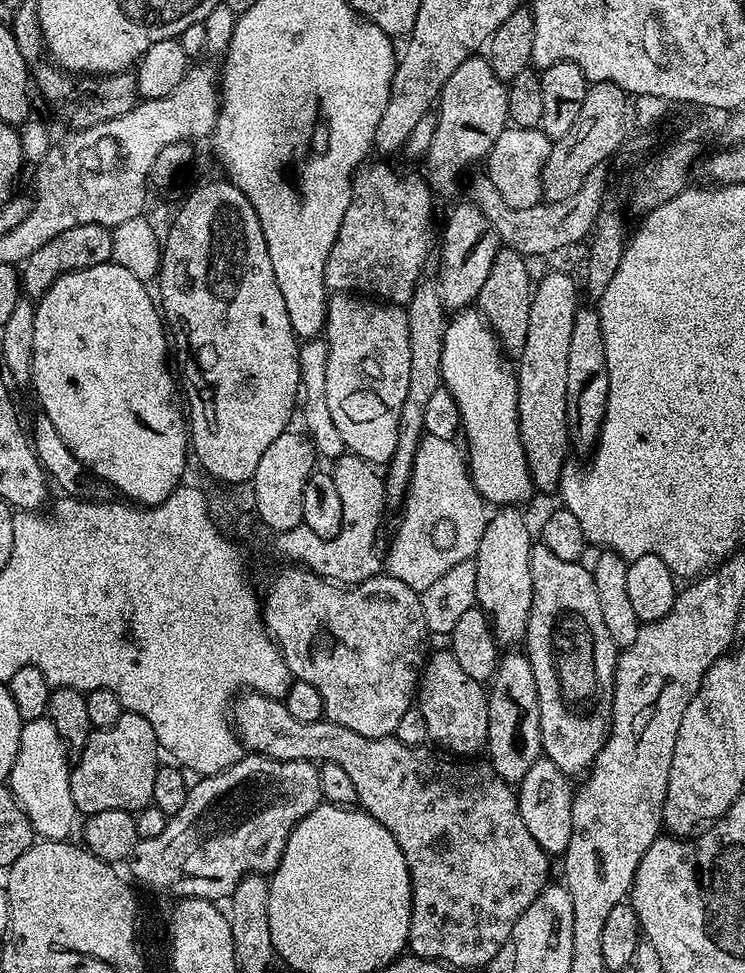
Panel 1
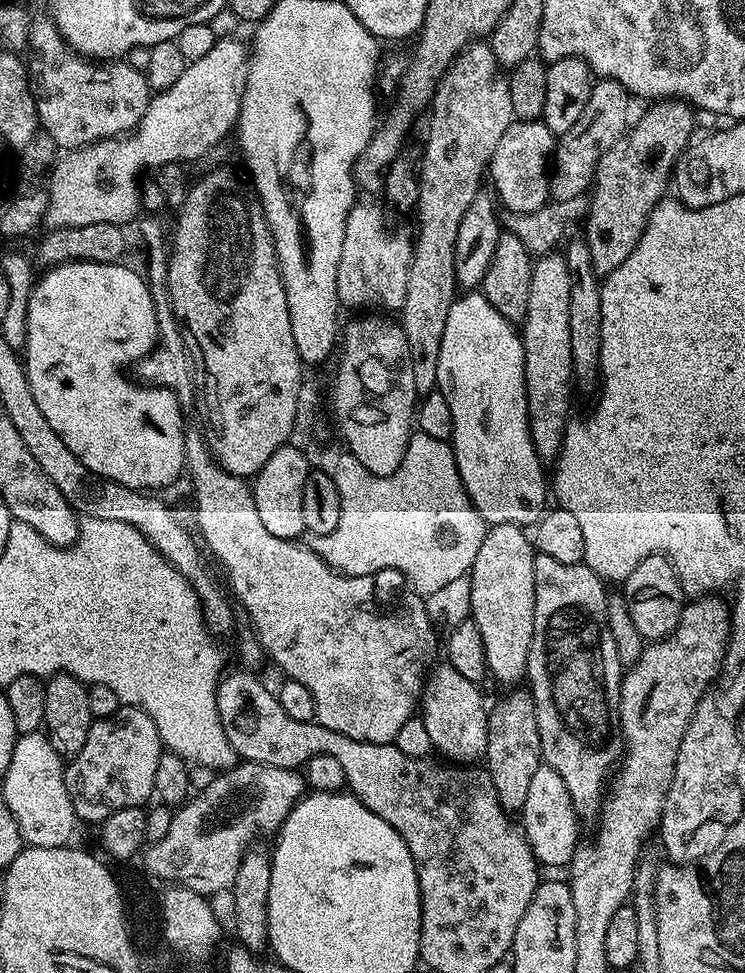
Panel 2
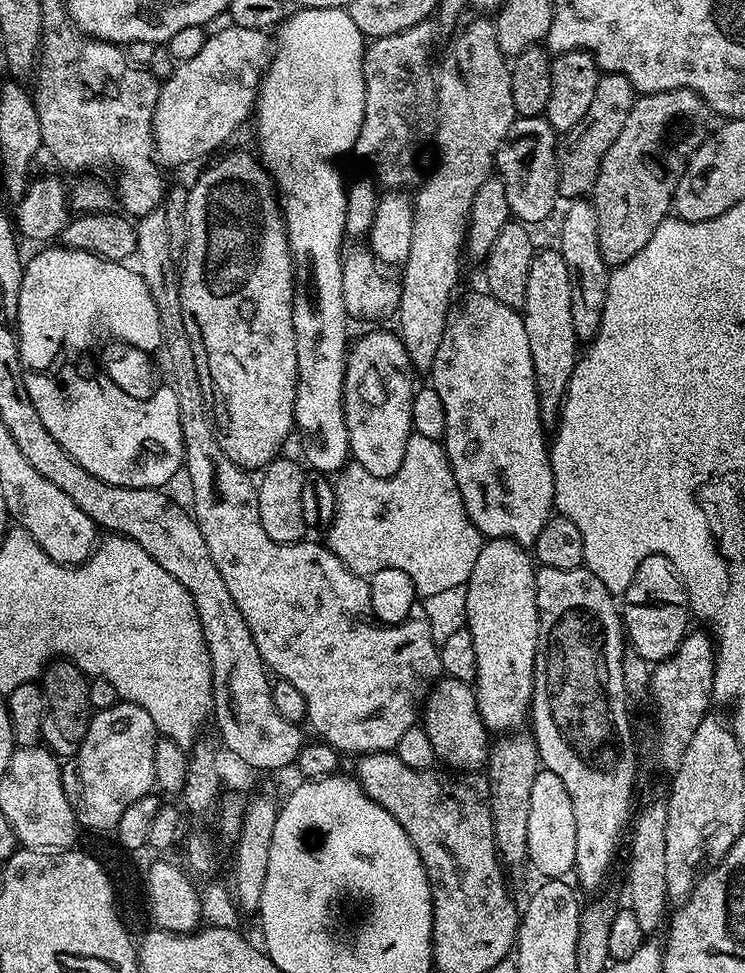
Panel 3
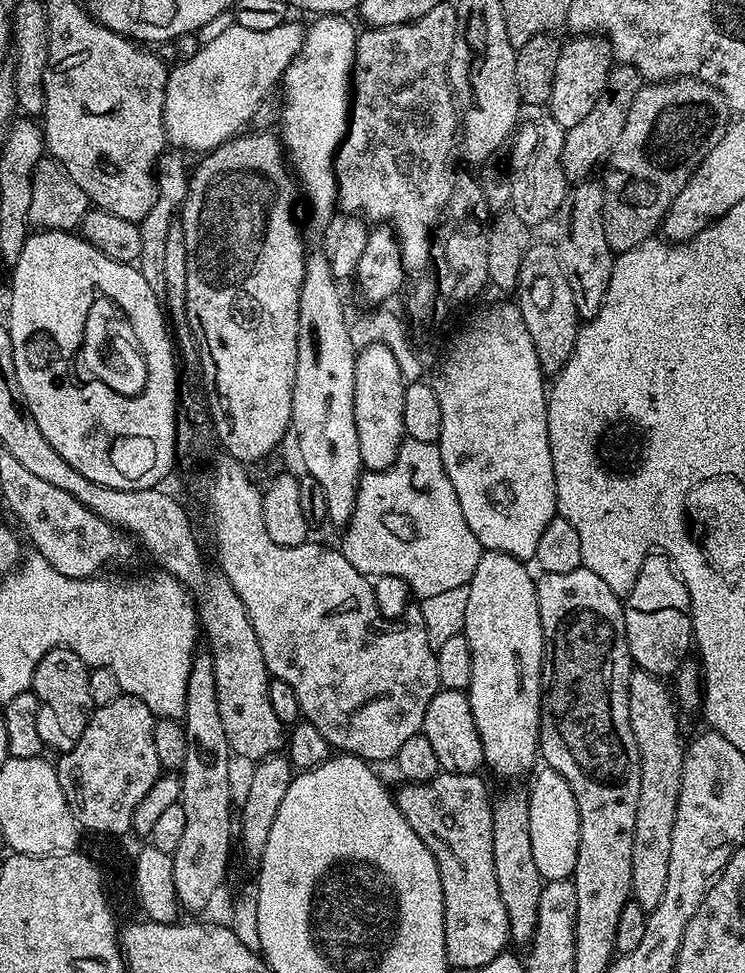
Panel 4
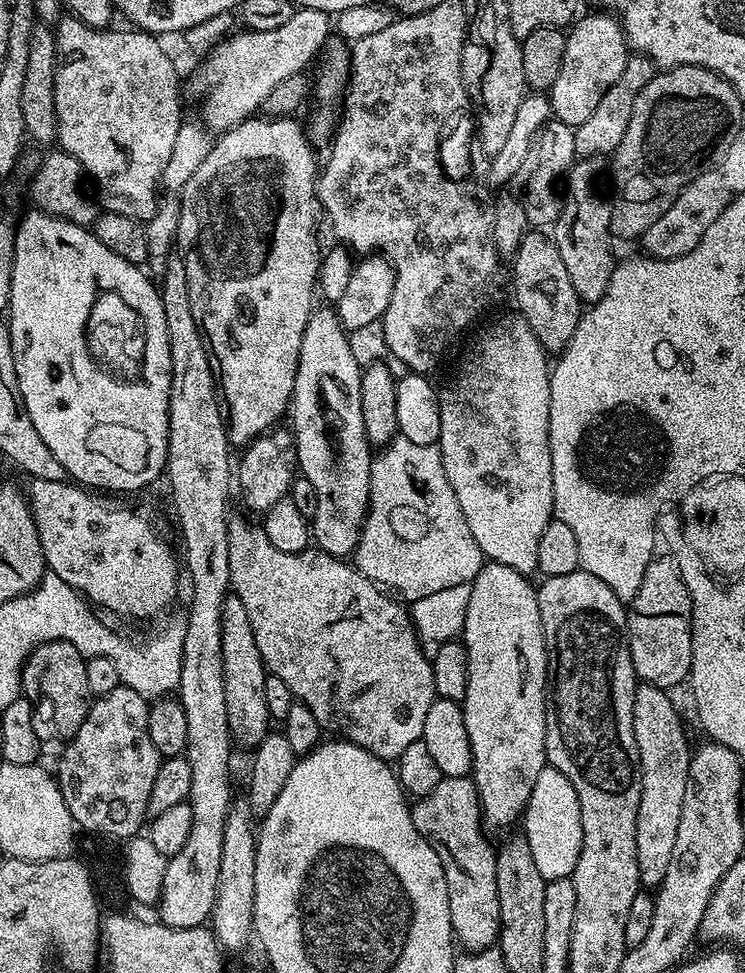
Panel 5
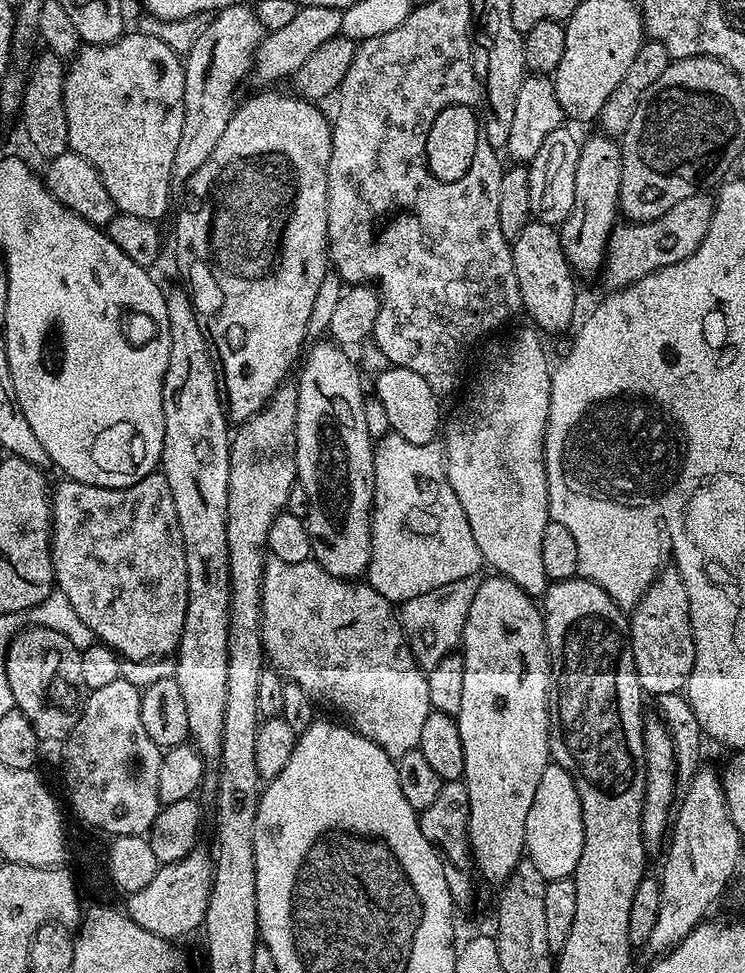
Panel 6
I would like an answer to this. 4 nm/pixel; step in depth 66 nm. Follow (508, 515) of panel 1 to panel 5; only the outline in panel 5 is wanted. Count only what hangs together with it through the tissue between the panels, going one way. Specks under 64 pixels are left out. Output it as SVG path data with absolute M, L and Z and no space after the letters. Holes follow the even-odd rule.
M491 562L485 563L481 567L480 573L471 582L470 606L466 606L466 622L462 633L462 643L468 649L468 681L466 682L466 694L462 701L462 707L466 718L466 734L470 734L470 750L472 751L470 775L478 790L483 823L489 829L508 828L515 820L517 823L523 817L524 807L528 805L530 798L530 790L534 790L534 782L538 782L538 774L542 774L542 770L548 764L548 755L546 754L546 693L550 683L548 678L548 647L544 641L536 588L528 580L531 579L525 573L510 570L510 566Z

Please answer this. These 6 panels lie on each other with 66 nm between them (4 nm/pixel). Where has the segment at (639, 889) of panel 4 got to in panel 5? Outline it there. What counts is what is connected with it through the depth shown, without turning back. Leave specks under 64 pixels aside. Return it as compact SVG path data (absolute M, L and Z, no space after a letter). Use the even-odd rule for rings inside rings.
M637 683L636 693L634 694L634 742L638 742L638 762L640 763L640 773L642 774L642 790L638 798L638 818L634 826L634 850L638 858L638 874L640 875L640 883L645 889L659 889L660 883L666 878L666 870L670 870L670 858L674 858L674 842L678 839L678 822L682 822L682 802L686 798L686 790L688 789L688 767L692 761L692 752L688 748L688 736L684 733L684 724L680 721L680 712L672 705L669 693L665 689L656 685L647 683Z

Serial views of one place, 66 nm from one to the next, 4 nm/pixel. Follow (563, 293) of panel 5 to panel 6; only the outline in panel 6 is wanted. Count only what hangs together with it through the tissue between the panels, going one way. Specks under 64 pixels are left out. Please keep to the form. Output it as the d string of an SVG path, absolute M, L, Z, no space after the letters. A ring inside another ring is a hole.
M530 222L525 226L516 239L511 241L512 261L514 262L514 274L520 283L520 293L524 303L523 311L528 312L528 316L533 325L541 333L564 332L568 327L571 329L572 315L576 312L576 284L572 267L568 265L566 254L562 250L559 231L551 224L542 224L539 222Z

